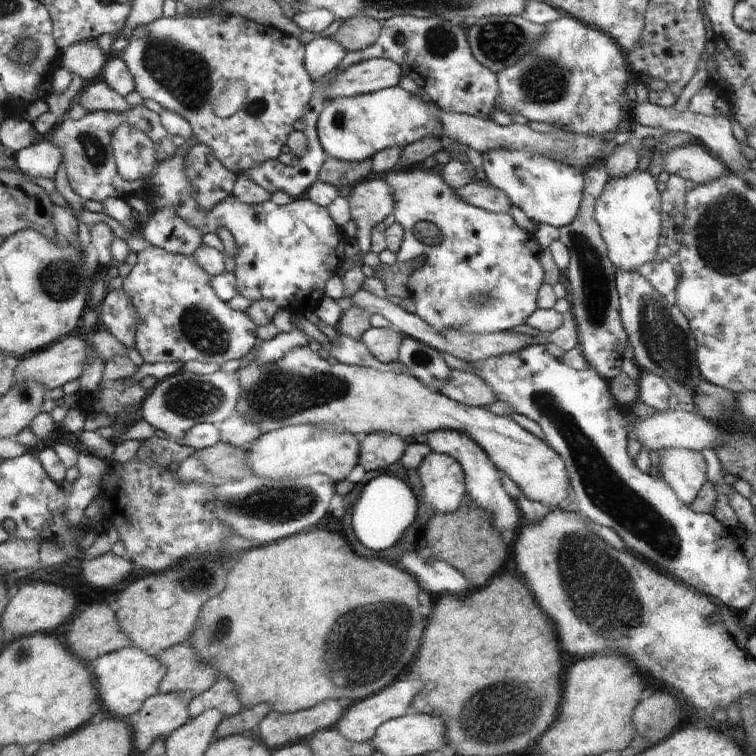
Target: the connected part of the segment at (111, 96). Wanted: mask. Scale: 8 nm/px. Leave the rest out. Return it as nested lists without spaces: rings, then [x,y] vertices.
[[[102,78],[84,82],[83,88],[73,104],[84,107],[87,111],[118,112],[130,107],[124,97],[110,88]]]

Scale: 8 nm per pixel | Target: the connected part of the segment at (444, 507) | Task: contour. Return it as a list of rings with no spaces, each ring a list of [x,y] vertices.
[[[430,451],[416,468],[422,483],[420,496],[436,515],[452,514],[466,497],[465,471],[453,456]]]

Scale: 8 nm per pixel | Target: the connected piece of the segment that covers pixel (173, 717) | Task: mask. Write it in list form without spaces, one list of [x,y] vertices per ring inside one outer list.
[[[169,692],[152,695],[141,706],[141,710],[127,718],[135,730],[135,750],[143,753],[150,748],[155,738],[168,736],[190,720],[189,704],[193,692]]]

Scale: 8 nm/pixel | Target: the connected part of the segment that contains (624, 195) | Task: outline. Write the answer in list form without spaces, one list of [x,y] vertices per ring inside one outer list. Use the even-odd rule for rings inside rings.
[[[637,167],[623,177],[612,179],[607,183],[604,192],[596,201],[594,218],[599,224],[602,240],[607,248],[607,255],[616,270],[636,270],[644,262],[657,256],[661,235],[661,216],[664,215],[660,192],[656,190],[656,180],[646,167]]]

